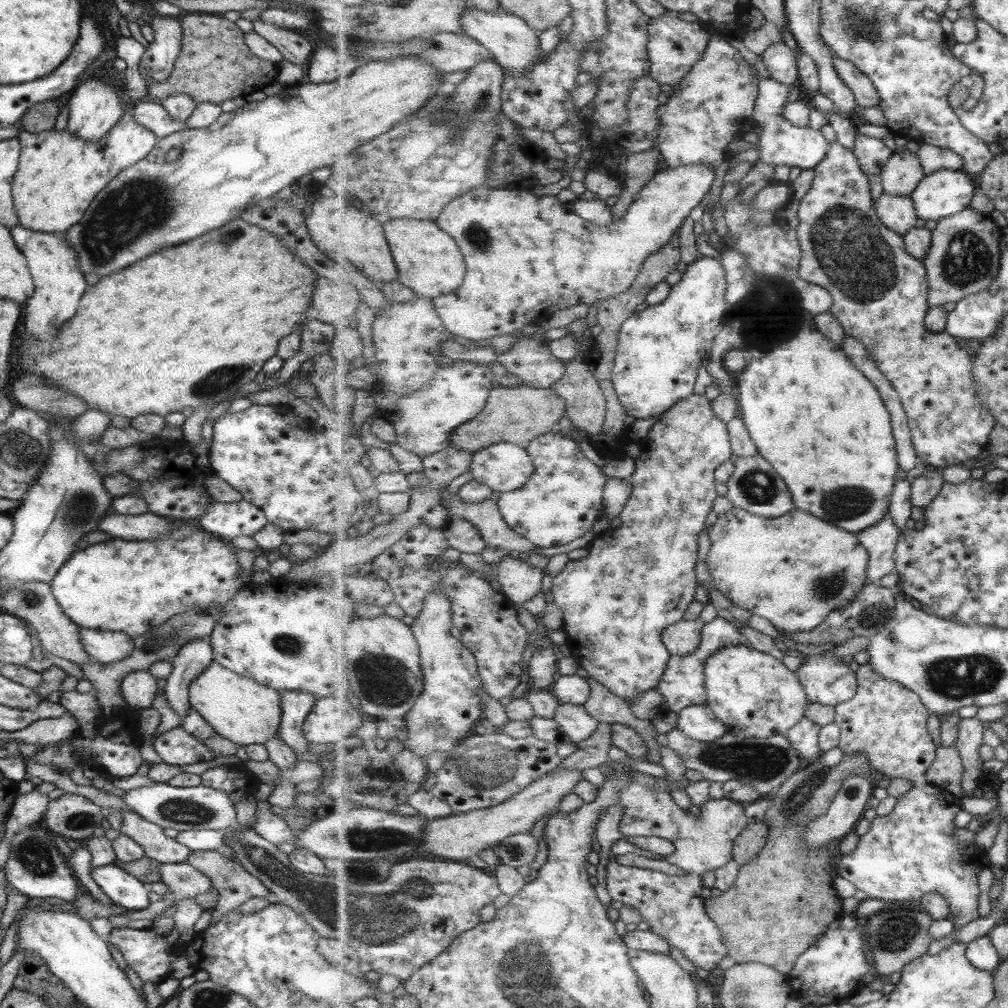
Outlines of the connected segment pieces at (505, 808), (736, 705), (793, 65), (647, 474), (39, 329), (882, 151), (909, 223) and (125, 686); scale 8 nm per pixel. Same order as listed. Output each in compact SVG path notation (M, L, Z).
M558 767L547 776L535 780L501 805L430 819L424 830L426 834L422 840L422 848L414 856L427 854L427 856L435 855L440 859L466 862L474 854L478 855L480 850L493 849L507 837L529 834L543 816L547 816L553 810L557 811L565 794L574 792L574 788L584 780L581 773L581 770L565 770Z
M749 644L727 645L711 654L706 662L707 704L718 714L728 732L741 738L771 738L785 735L793 730L806 716L808 696L796 671L791 671L781 659L772 654L760 652Z
M787 44L769 46L762 59L771 77L785 86L799 84L798 50L793 51Z
M693 393L690 397L680 400L678 404L672 406L663 413L663 418L655 421L648 429L645 437L639 441L641 451L636 459L636 471L632 474L631 480L633 493L627 502L626 508L619 517L620 527L615 530L614 535L604 538L594 536L591 540L591 548L588 555L580 560L569 561L564 569L552 578L551 591L557 606L564 612L564 633L567 637L567 644L574 646L573 658L586 672L597 682L605 686L609 691L617 694L621 698L632 700L636 696L640 696L647 690L658 688L658 684L662 681L662 676L666 672L667 665L670 664L672 654L666 647L666 643L662 641L663 631L671 625L679 621L683 621L683 616L687 612L687 608L691 606L691 602L695 602L695 590L697 590L697 576L695 576L695 566L697 566L697 558L699 558L699 536L707 530L707 516L713 510L713 502L719 496L716 490L716 470L725 461L733 456L731 437L728 426L722 420L716 417L712 402L707 400L707 396Z
M19 225L9 230L17 250L25 257L33 281L34 289L25 299L23 308L25 334L33 340L47 342L47 338L51 338L51 330L73 314L79 298L85 292L85 280L77 268L76 252L66 243L64 234L29 230Z
M857 134L856 143L854 144L854 154L858 157L862 171L866 175L876 174L880 176L893 153L889 146L883 144L883 140Z
M883 191L875 205L879 218L899 234L906 235L919 222L915 203L906 194L893 196Z
M146 669L128 672L120 680L124 701L133 709L150 708L155 697L155 678Z

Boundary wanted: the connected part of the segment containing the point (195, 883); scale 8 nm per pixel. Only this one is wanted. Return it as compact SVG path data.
M185 861L171 864L159 863L158 871L160 881L167 887L167 892L161 896L161 899L173 907L180 900L194 898L211 888L210 880Z

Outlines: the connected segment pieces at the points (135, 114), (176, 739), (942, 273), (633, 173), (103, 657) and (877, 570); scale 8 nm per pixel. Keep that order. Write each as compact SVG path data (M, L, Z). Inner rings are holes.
M150 99L137 100L131 107L131 116L137 124L148 128L157 138L185 128L184 120L173 120L161 105Z
M180 725L161 733L151 744L162 762L171 766L209 762L214 758L201 741L187 734Z
M971 207L937 222L932 231L932 247L922 260L928 272L929 306L963 300L971 294L993 288L1002 266L1003 228L993 222L989 213L976 212Z
M649 149L645 152L633 153L626 160L628 177L625 180L626 187L618 198L618 201L610 207L612 220L619 219L627 214L627 210L633 202L636 202L641 189L656 175L659 151Z
M79 628L79 640L83 650L95 663L107 664L127 658L134 644L129 636L121 632L107 630L87 630Z
M887 514L877 526L871 526L858 534L863 546L870 552L868 582L881 585L881 578L896 571L896 548L900 539L899 528L891 514Z

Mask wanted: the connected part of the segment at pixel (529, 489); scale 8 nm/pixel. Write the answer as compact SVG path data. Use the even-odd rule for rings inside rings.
M559 430L538 436L527 448L535 465L534 476L523 489L500 494L497 500L499 512L511 529L527 539L531 539L537 547L551 548L569 544L577 538L585 537L591 532L593 524L604 514L603 500L607 476L602 467L597 466L581 452L577 441L567 438Z

